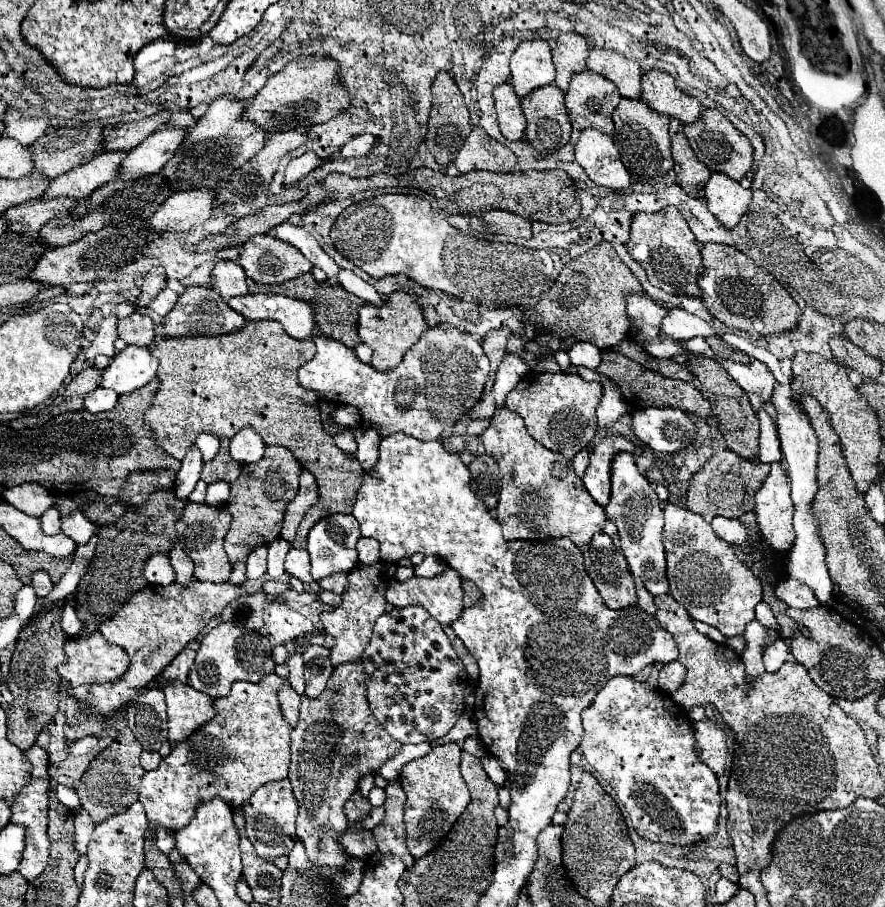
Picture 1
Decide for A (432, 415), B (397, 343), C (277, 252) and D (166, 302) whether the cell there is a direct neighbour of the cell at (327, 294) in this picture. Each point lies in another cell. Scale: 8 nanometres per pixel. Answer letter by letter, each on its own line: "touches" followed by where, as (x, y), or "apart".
A: touches (339, 341)
B: touches (357, 321)
C: touches (279, 282)
D: apart

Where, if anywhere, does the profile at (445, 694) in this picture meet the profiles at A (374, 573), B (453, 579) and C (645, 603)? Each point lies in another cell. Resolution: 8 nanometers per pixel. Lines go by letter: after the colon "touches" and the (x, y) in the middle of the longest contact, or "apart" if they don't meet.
A: touches (371, 634)
B: touches (422, 608)
C: apart

